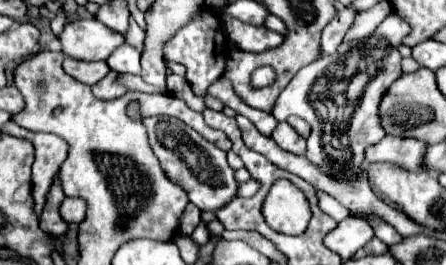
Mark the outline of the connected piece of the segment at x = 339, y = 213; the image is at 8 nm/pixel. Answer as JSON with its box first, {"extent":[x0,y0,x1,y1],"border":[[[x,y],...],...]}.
{"extent":[318,190,350,222],"border":[[[318,190],[318,198],[320,198],[322,210],[326,210],[326,214],[330,214],[336,222],[342,222],[346,216],[350,216],[350,210],[346,210],[346,206],[342,206],[338,200],[330,198],[328,194],[322,194],[322,192]]]}

